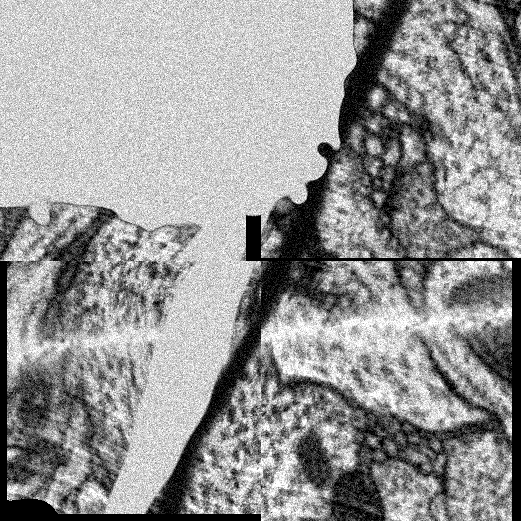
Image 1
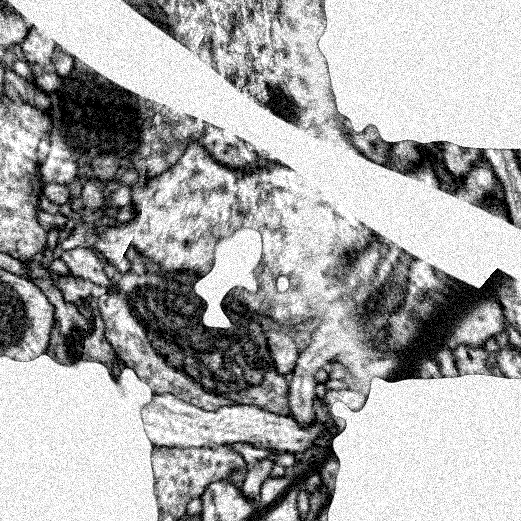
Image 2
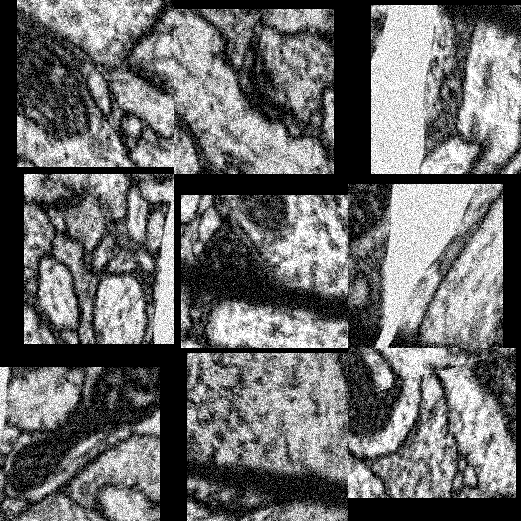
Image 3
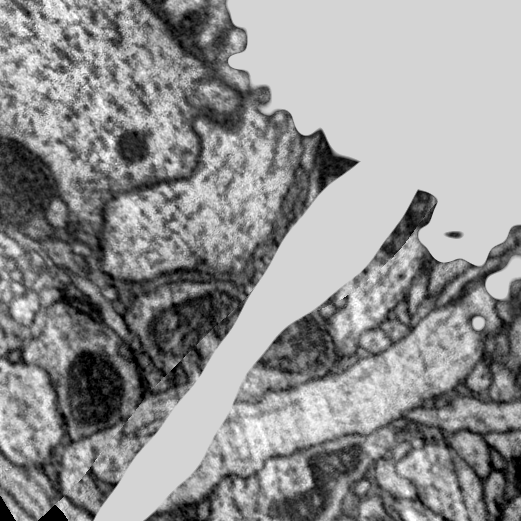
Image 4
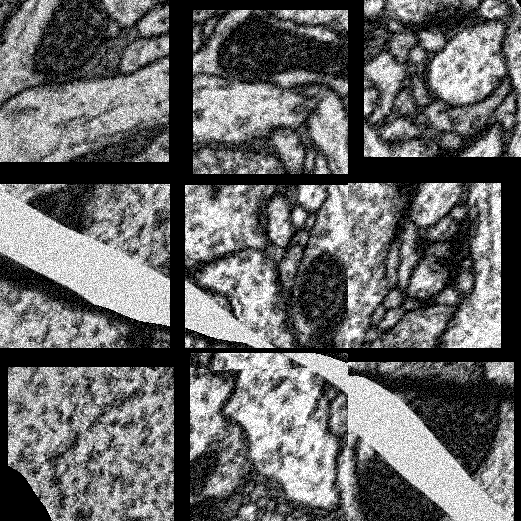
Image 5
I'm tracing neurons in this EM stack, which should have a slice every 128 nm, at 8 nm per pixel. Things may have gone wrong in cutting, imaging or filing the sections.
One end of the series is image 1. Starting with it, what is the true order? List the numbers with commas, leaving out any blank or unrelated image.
1, 5, 3, 2, 4

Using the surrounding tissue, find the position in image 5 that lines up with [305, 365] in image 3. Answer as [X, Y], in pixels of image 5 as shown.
[29, 386]

